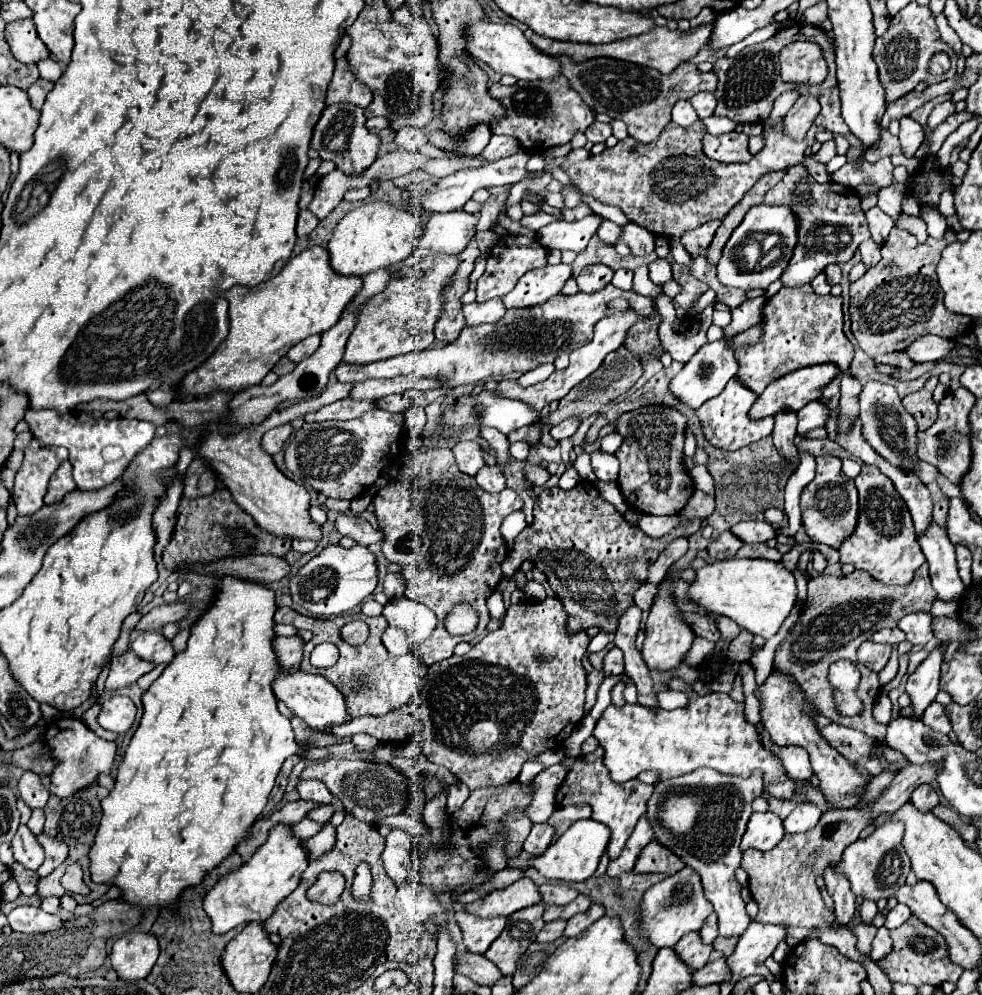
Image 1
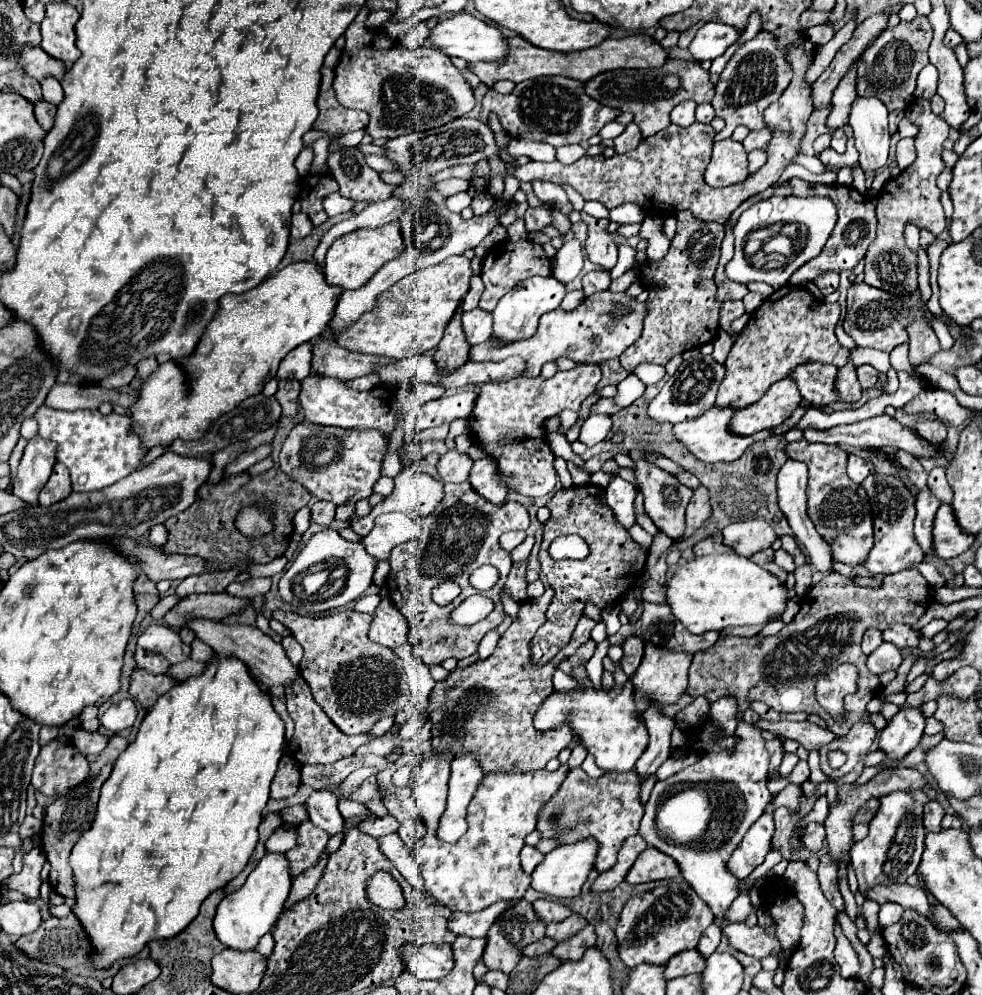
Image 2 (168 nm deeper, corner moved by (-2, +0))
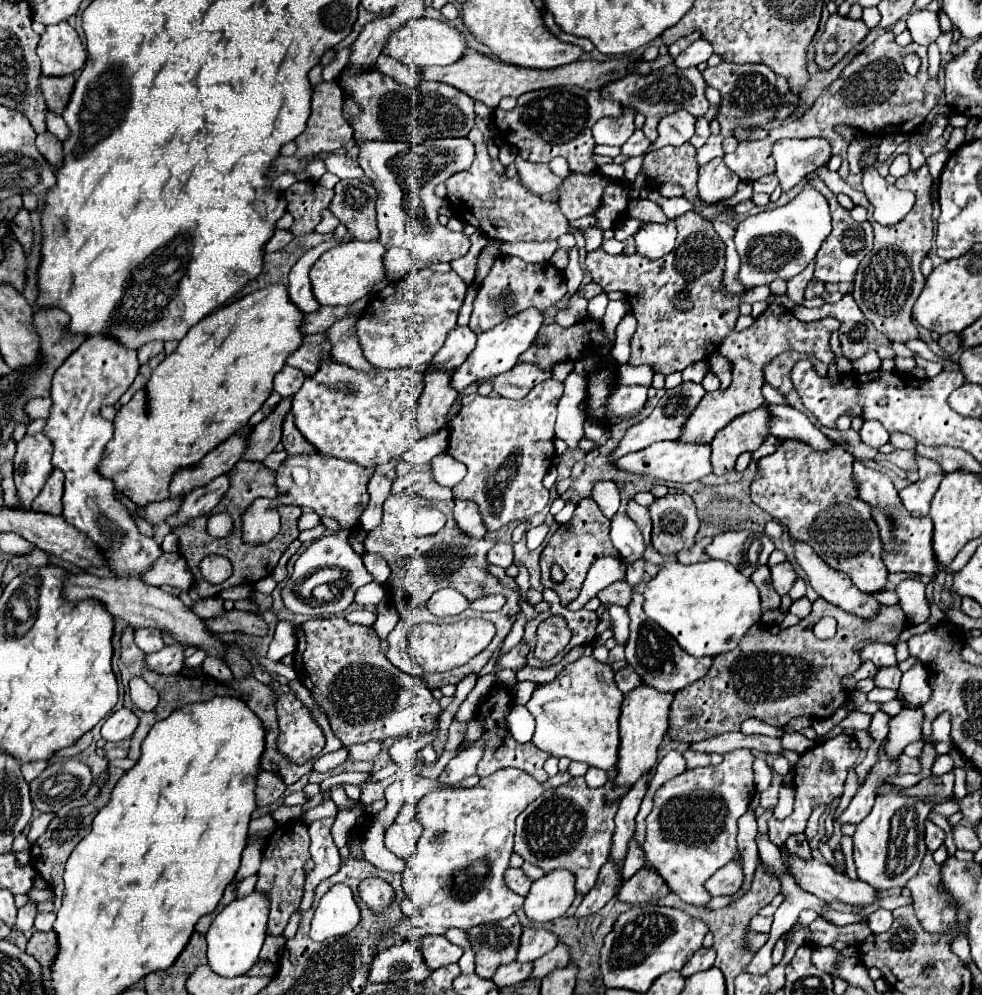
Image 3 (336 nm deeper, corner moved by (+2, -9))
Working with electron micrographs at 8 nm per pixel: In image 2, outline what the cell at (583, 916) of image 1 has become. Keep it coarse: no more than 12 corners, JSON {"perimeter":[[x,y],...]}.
{"perimeter":[[587,924],[571,940],[557,944],[551,954],[559,960],[581,960],[595,946]]}

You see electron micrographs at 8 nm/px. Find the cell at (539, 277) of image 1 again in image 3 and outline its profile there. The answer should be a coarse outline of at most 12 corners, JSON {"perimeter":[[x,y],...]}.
{"perimeter":[[545,313],[505,317],[477,337],[453,387],[509,371],[533,345]]}

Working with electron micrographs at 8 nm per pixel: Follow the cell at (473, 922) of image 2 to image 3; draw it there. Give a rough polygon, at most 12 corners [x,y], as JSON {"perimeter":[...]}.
{"perimeter":[[443,935],[419,941],[431,969],[457,963],[463,947]]}

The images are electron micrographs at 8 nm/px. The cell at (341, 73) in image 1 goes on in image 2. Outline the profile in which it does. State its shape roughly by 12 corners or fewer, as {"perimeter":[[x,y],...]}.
{"perimeter":[[321,68],[319,116],[313,130],[329,134],[367,128],[367,112],[343,108],[333,70]]}

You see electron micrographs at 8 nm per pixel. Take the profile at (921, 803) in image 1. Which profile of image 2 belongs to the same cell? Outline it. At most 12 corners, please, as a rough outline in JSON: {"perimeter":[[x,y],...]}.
{"perimeter":[[939,802],[925,806],[923,824],[927,832],[939,832],[945,812]]}

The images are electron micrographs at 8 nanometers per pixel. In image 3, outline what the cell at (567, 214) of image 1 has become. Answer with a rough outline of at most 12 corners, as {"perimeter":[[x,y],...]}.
{"perimeter":[[675,219],[657,261],[589,251],[637,319],[629,365],[709,359],[739,317],[711,221]]}

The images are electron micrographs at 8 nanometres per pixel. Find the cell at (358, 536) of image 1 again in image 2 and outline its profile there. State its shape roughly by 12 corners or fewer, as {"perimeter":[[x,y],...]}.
{"perimeter":[[381,514],[361,540],[377,560],[415,538],[421,522],[405,514]]}

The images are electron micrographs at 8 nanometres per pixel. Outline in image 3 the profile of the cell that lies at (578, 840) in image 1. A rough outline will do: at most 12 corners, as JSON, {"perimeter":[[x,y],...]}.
{"perimeter":[[553,869],[533,881],[523,909],[535,923],[567,913],[575,875]]}

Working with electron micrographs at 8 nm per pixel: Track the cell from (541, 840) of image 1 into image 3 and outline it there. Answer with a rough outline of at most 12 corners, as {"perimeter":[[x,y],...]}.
{"perimeter":[[521,867],[505,873],[509,889],[519,895],[529,893],[531,879]]}

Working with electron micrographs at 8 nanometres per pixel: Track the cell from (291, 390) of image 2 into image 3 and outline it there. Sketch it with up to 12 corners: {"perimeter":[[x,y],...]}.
{"perimeter":[[293,413],[285,415],[283,447],[289,455],[315,449],[293,423]]}

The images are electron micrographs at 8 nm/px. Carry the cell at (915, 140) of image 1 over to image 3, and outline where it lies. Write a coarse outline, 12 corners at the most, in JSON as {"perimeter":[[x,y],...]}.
{"perimeter":[[897,155],[889,167],[893,177],[911,171],[909,155]]}

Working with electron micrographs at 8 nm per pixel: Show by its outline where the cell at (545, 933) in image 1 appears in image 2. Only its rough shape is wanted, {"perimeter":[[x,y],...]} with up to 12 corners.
{"perimeter":[[543,938],[523,948],[527,958],[549,954],[557,942]]}

